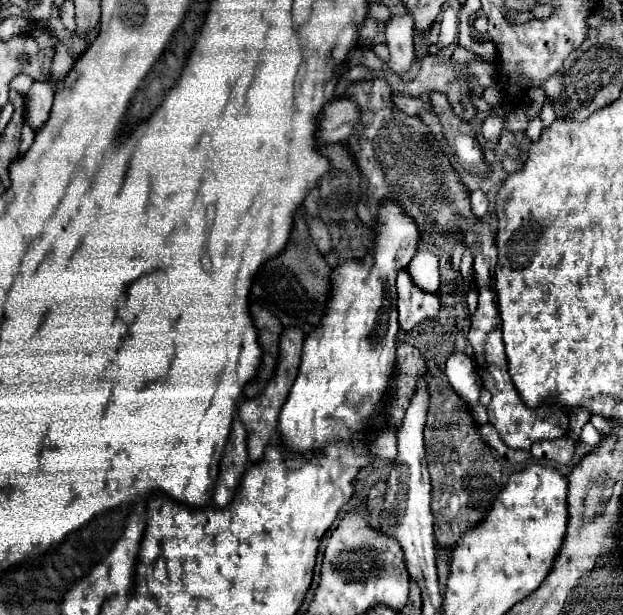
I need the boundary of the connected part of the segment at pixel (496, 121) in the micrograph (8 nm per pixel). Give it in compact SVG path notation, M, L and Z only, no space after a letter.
M490 115L486 121L484 121L484 137L486 139L498 139L500 133L502 133L502 127L504 127L504 117L502 115Z

